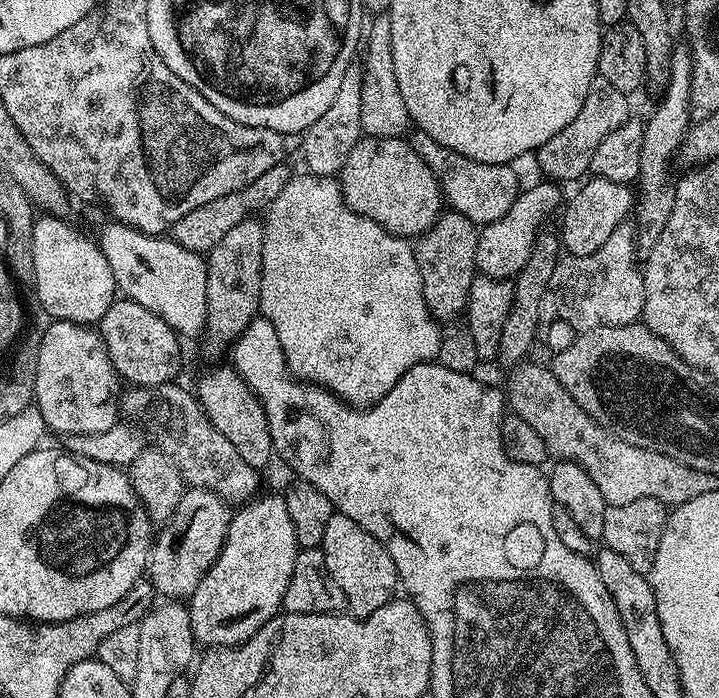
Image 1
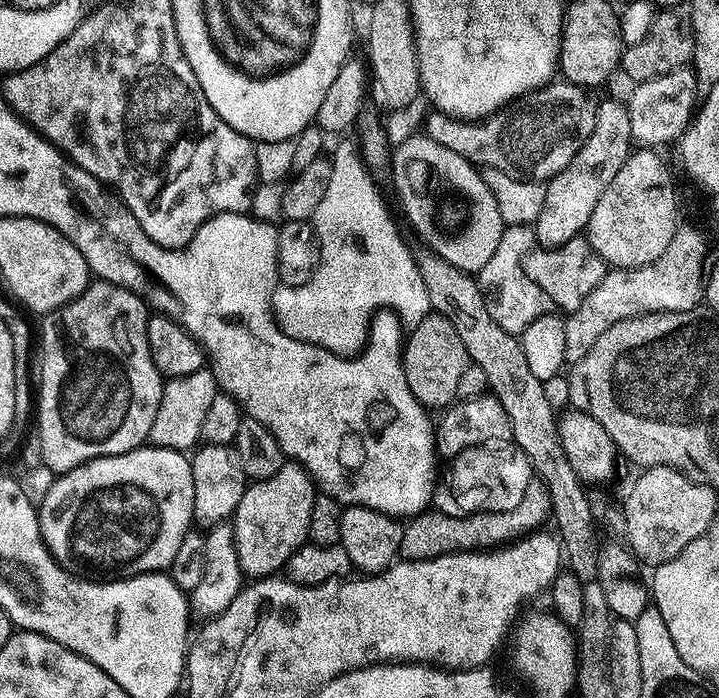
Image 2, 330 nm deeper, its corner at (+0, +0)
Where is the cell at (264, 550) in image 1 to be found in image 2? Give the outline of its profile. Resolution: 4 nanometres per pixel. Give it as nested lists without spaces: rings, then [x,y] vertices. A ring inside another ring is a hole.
[[[285,462],[270,478],[249,483],[234,513],[240,567],[245,577],[268,578],[287,565],[290,554],[308,540],[310,510],[317,495],[312,477],[295,462]]]

